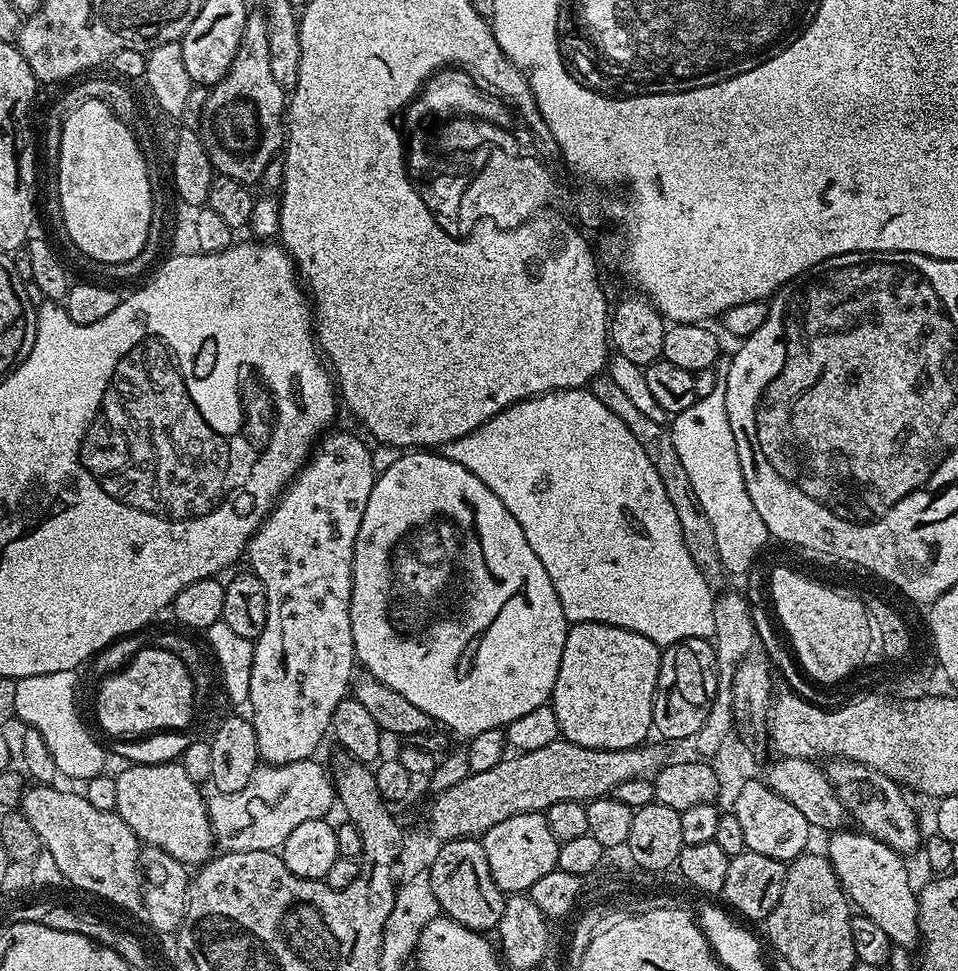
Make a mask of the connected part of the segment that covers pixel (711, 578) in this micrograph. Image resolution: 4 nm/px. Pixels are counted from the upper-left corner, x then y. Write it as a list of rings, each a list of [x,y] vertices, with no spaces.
[[[601,374],[592,379],[590,390],[614,418],[622,418],[626,426],[638,438],[638,446],[646,450],[646,458],[654,465],[658,478],[662,478],[662,487],[666,490],[666,498],[674,505],[674,514],[678,518],[678,526],[682,526],[682,542],[686,542],[686,550],[690,558],[694,558],[694,566],[706,578],[706,582],[714,590],[725,587],[726,565],[718,554],[718,538],[714,534],[714,526],[710,518],[706,518],[706,510],[702,502],[698,502],[698,494],[694,494],[694,486],[690,486],[690,478],[686,474],[686,466],[682,466],[682,458],[678,458],[678,449],[674,447],[674,438],[667,427],[664,428],[656,420],[651,420],[638,405],[632,401],[632,396],[609,374]]]

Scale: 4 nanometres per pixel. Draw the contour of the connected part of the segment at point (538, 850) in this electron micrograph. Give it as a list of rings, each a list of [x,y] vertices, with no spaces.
[[[543,812],[514,814],[514,818],[506,818],[506,822],[490,826],[490,830],[483,833],[482,843],[490,874],[506,894],[527,893],[538,878],[557,871],[561,843],[554,838],[554,834],[550,834],[550,826]]]

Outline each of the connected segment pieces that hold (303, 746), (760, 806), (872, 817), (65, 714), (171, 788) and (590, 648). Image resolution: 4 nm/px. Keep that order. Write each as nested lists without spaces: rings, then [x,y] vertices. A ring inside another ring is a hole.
[[[329,431],[319,441],[318,447],[309,455],[308,463],[293,476],[288,487],[281,492],[279,500],[272,505],[272,511],[260,523],[260,529],[248,539],[247,567],[266,586],[266,626],[262,626],[262,634],[252,646],[254,662],[250,670],[250,694],[247,703],[247,707],[252,708],[250,719],[254,726],[254,734],[258,738],[260,758],[264,764],[289,764],[299,760],[310,760],[317,755],[316,747],[323,742],[324,736],[326,740],[332,727],[334,706],[338,706],[338,702],[342,702],[349,695],[350,685],[354,680],[352,667],[355,669],[358,664],[354,650],[354,634],[350,630],[352,559],[354,558],[354,542],[358,538],[358,526],[362,526],[362,514],[366,514],[366,502],[370,502],[370,490],[374,486],[378,473],[372,465],[369,445],[364,445],[358,437],[351,436],[348,432],[336,431]]]
[[[755,778],[746,782],[739,791],[734,811],[738,823],[742,825],[746,846],[755,854],[764,854],[768,858],[791,862],[809,847],[810,826],[806,818],[802,818],[802,813],[794,806],[790,806],[790,802],[782,798],[782,794],[774,794],[774,790],[770,790],[770,786],[765,784],[763,779]]]
[[[839,758],[829,759],[823,765],[823,770],[830,786],[834,786],[845,813],[851,819],[853,816],[863,831],[869,832],[874,838],[878,838],[878,842],[890,846],[890,850],[899,852],[905,858],[911,857],[911,852],[921,851],[920,820],[916,817],[911,802],[904,797],[905,789],[895,780],[865,764],[855,764],[852,760]]]
[[[59,672],[58,674],[42,674],[41,676],[21,676],[16,680],[16,693],[14,702],[16,703],[17,721],[21,720],[21,725],[38,730],[50,750],[50,754],[56,763],[57,773],[61,777],[69,776],[72,780],[87,782],[91,776],[101,775],[104,768],[104,752],[96,745],[96,740],[84,729],[84,724],[80,721],[80,716],[76,713],[76,672]]]
[[[179,762],[167,764],[129,763],[124,767],[126,768],[121,772],[115,773],[118,786],[118,802],[115,812],[124,819],[126,826],[130,826],[130,830],[134,830],[134,834],[145,845],[166,850],[166,854],[178,858],[178,862],[182,862],[186,866],[207,864],[214,855],[214,837],[208,817],[206,796],[200,793],[203,792],[201,785],[195,784],[187,776],[186,770]]]
[[[594,622],[571,625],[566,646],[562,650],[562,662],[558,666],[558,678],[550,697],[550,707],[558,718],[561,737],[578,746],[602,750],[635,748],[645,743],[653,731],[652,711],[661,651],[661,645],[625,628]]]

